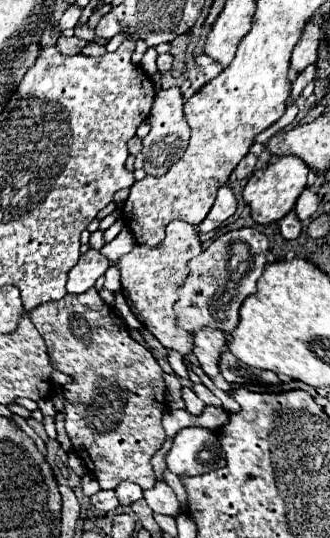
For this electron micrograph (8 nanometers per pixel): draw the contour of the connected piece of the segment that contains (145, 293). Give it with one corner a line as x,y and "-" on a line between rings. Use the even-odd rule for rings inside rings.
175,219
165,227
165,239
159,245
155,245
155,247
135,245
133,251
119,257
115,263
115,267
121,273
123,295
127,299
127,305
135,313
135,317
143,323
145,329
149,329
163,343
163,347
175,349
183,357
187,357
187,353
191,353
193,341
191,341
191,333
187,333
187,331
183,333
175,325
173,303
177,299
179,283
183,283
183,279
187,277
187,261
197,257
201,251
203,251
203,247
197,237
195,225

